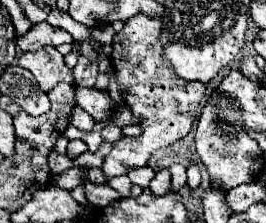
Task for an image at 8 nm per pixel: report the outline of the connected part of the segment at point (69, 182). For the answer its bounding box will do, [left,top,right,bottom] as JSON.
[57,168,81,190]

